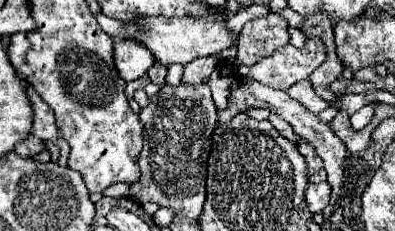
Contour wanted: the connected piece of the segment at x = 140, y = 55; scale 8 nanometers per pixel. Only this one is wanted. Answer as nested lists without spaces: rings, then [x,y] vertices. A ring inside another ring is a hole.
[[[118,39],[118,43],[114,43],[114,65],[124,81],[134,81],[154,65],[154,57],[140,43]]]

